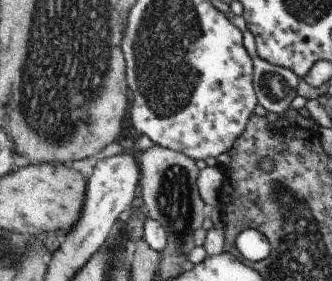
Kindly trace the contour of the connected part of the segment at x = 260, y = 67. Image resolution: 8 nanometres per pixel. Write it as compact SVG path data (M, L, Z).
M247 29L242 32L242 43L253 62L252 84L256 104L279 115L274 123L275 129L287 129L286 125L292 122L285 119L283 113L289 110L290 102L297 94L298 76L287 68L261 60L256 53L253 35Z

